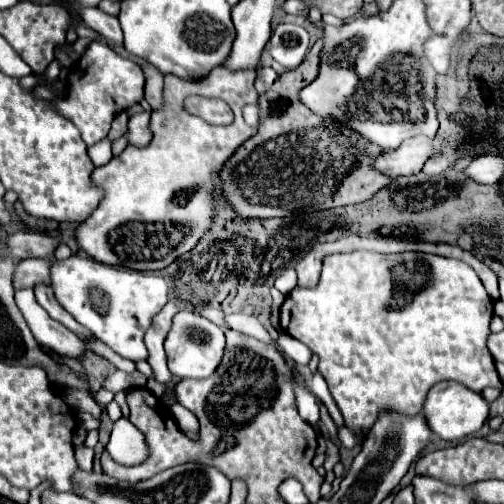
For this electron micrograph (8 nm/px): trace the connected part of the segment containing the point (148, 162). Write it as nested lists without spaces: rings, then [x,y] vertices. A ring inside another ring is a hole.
[[[214,68],[196,80],[166,74],[164,106],[162,110],[154,110],[150,120],[154,140],[146,148],[126,146],[120,156],[94,168],[92,182],[104,192],[104,198],[94,212],[78,224],[74,232],[78,246],[104,264],[132,270],[160,270],[194,248],[210,224],[212,172],[220,172],[224,160],[256,132],[256,128],[248,126],[242,118],[244,104],[258,100],[254,80],[254,70],[230,72],[226,68]],[[192,94],[228,100],[234,122],[228,126],[212,126],[188,114],[182,102]]]

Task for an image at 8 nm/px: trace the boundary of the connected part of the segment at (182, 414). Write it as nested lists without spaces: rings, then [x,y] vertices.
[[[174,404],[174,406],[170,408],[170,412],[172,412],[172,416],[174,416],[174,420],[176,420],[176,424],[180,426],[182,432],[198,432],[198,430],[200,430],[198,418],[196,418],[190,410],[186,410],[184,406]]]

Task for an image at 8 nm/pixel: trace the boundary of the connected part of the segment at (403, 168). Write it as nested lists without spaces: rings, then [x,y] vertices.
[[[408,138],[402,142],[400,148],[390,150],[390,152],[382,152],[376,156],[376,160],[372,162],[372,168],[390,176],[390,178],[398,178],[398,176],[412,176],[414,172],[420,172],[424,162],[432,156],[432,152],[440,150],[440,142],[438,140],[428,140],[428,138]]]

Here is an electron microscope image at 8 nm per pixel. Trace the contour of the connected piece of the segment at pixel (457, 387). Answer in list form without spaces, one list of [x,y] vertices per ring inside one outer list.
[[[440,382],[434,384],[434,388],[428,392],[422,412],[428,420],[428,426],[438,438],[454,442],[478,432],[484,426],[484,422],[490,416],[490,404],[484,400],[480,392],[474,392],[460,382]]]

